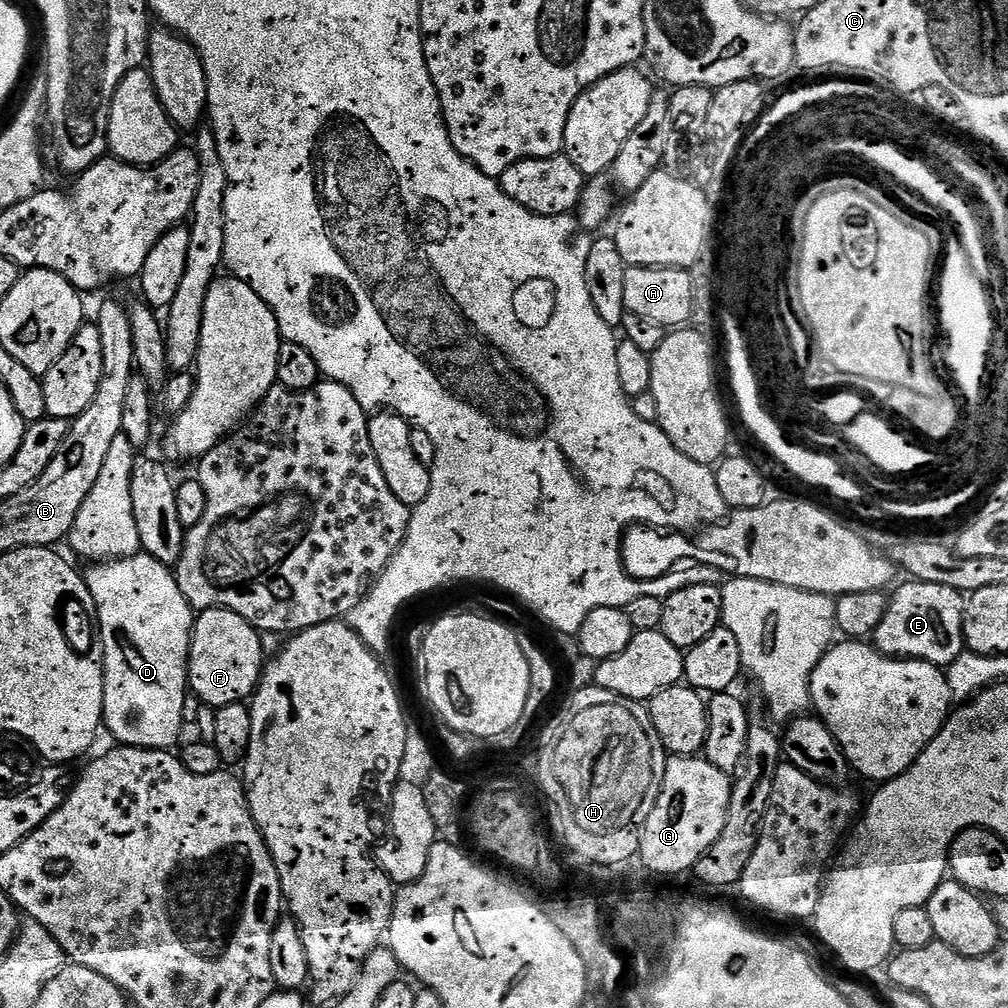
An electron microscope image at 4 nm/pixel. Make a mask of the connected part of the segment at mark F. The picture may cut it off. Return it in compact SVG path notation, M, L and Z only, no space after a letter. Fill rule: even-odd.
M205 608L192 625L192 645L188 651L190 692L201 705L213 709L247 701L255 693L266 667L261 633L234 610Z

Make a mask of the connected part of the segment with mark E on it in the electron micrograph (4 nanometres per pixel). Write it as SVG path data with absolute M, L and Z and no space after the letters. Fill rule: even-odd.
M909 579L907 583L902 585L896 593L891 593L886 614L874 633L874 647L885 656L925 660L937 666L946 666L954 662L954 658L958 658L966 651L964 642L965 593L934 582Z

